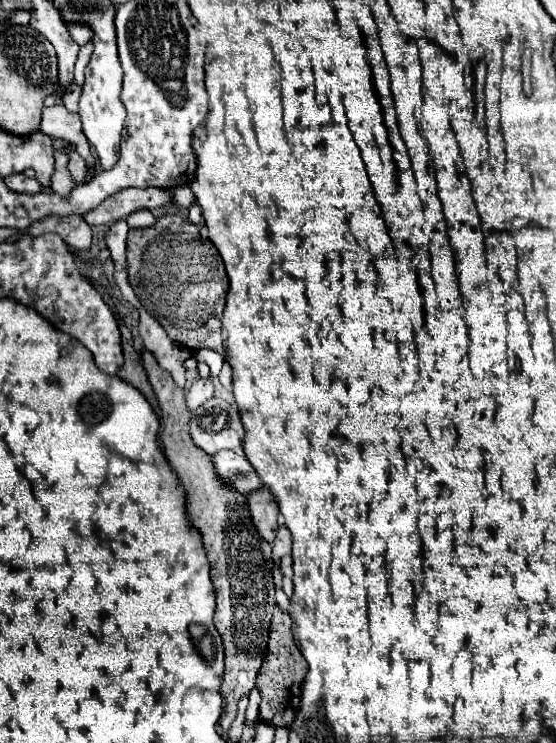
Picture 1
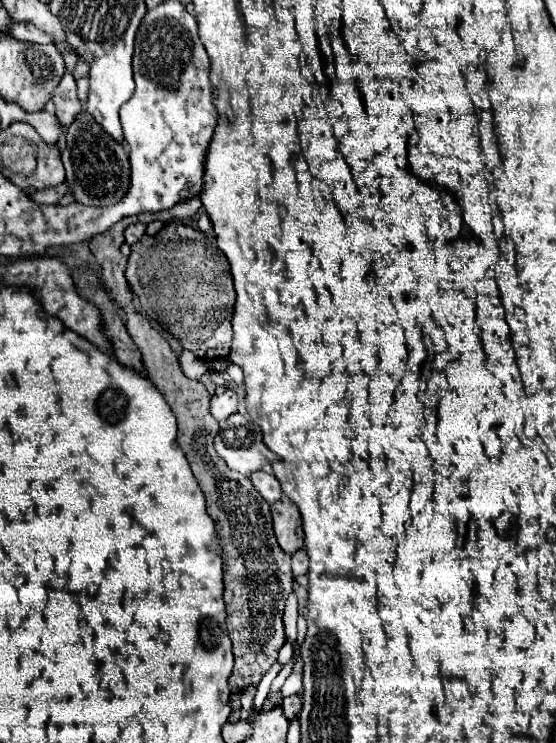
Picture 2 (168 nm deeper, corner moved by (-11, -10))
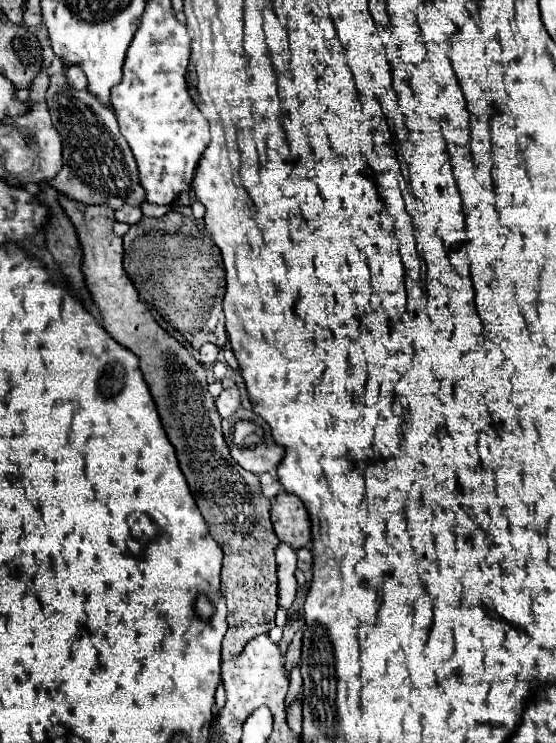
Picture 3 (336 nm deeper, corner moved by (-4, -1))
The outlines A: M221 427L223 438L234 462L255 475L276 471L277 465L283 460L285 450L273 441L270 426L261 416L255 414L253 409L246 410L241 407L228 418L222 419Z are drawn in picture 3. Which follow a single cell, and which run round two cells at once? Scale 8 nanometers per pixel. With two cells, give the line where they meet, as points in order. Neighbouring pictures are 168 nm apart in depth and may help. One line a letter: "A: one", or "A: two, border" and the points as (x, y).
A: one

